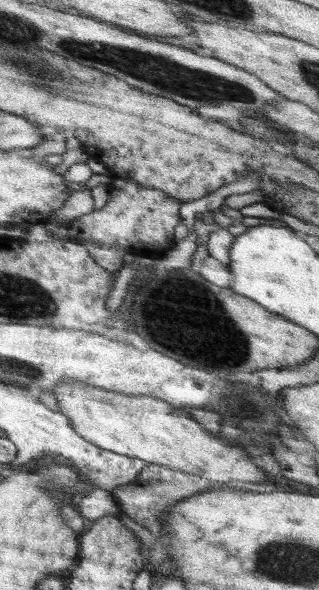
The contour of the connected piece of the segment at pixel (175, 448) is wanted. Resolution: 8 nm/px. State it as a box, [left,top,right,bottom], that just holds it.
[52,380,269,483]

